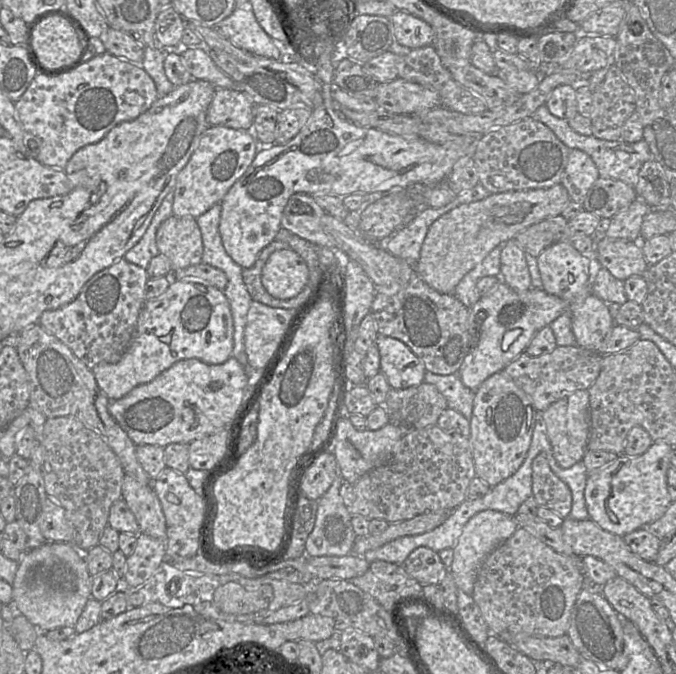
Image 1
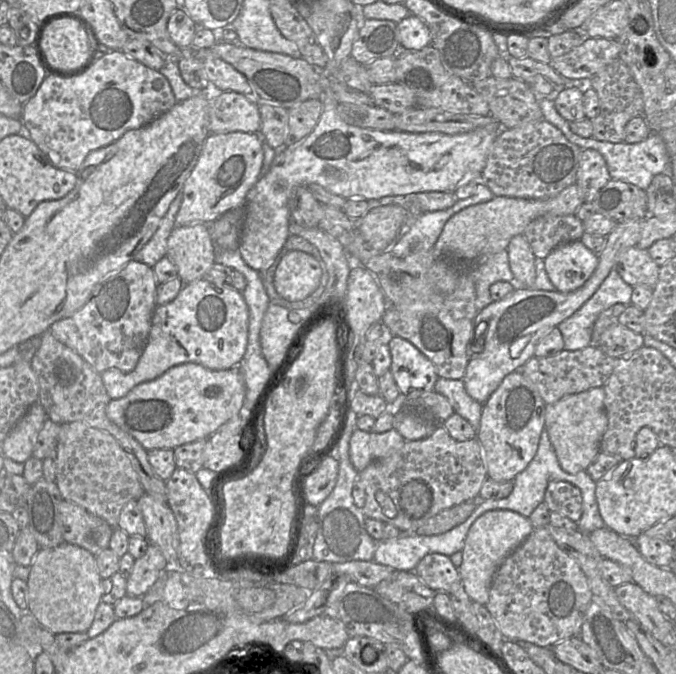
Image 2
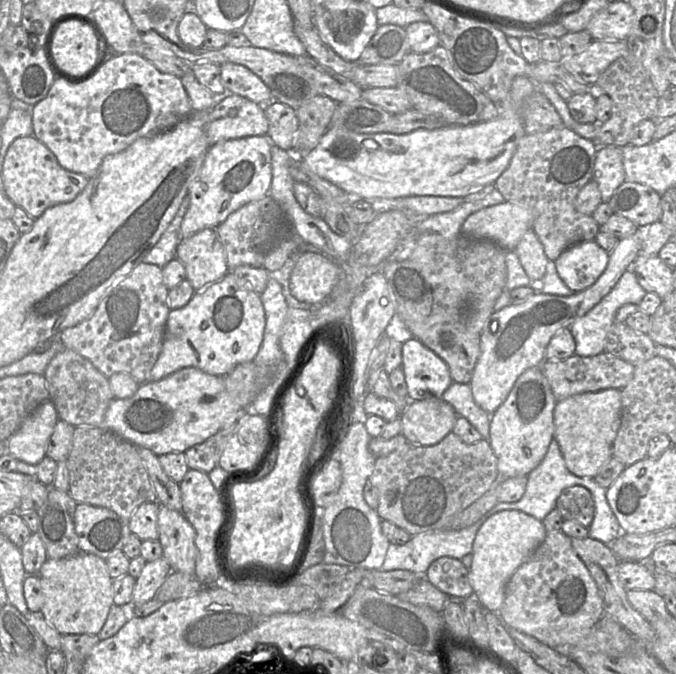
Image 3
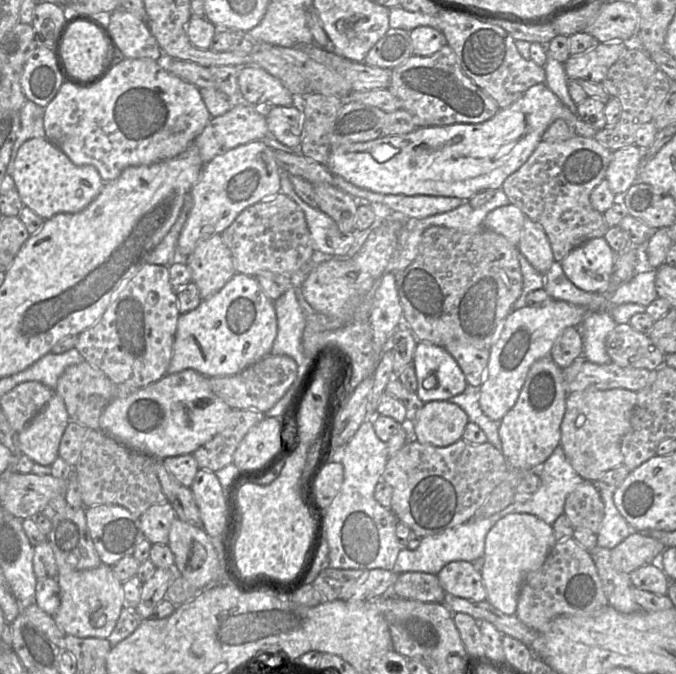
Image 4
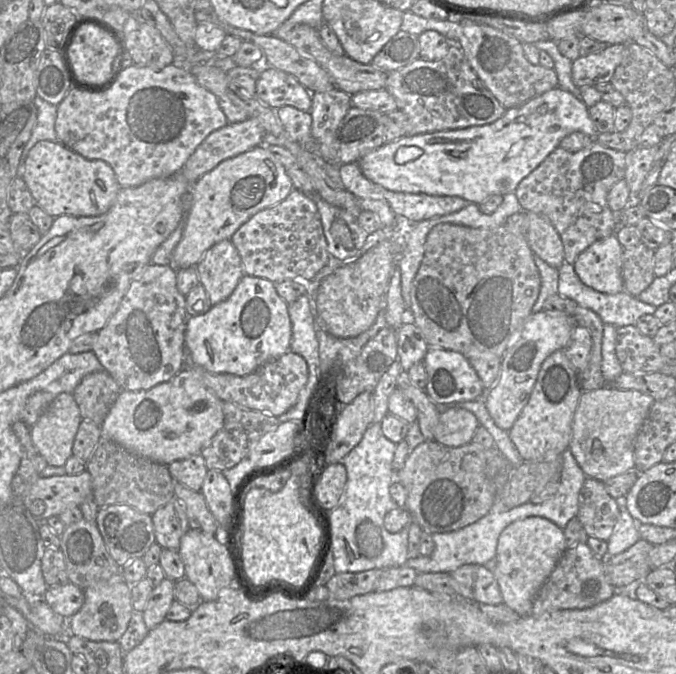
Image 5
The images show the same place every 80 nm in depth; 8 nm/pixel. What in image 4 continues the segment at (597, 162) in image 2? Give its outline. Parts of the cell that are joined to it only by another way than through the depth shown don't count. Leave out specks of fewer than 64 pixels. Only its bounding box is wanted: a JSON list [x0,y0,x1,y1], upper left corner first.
[605,145,646,196]

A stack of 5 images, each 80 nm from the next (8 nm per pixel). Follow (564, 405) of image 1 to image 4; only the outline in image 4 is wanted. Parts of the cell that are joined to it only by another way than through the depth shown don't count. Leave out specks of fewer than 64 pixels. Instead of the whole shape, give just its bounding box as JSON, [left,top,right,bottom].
[560,388,637,482]

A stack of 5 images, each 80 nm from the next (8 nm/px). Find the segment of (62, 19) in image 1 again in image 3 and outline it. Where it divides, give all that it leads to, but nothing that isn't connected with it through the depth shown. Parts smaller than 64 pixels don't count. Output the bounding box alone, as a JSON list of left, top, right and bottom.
[48,17,104,77]

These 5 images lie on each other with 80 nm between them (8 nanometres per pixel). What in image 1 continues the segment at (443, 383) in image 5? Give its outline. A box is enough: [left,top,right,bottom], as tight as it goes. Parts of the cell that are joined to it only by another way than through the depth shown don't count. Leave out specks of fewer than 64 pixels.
[376,335,425,389]

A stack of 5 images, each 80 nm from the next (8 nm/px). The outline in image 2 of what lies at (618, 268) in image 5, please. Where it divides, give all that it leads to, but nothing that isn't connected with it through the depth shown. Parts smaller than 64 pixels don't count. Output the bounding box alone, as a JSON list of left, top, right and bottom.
[543,240,599,293]

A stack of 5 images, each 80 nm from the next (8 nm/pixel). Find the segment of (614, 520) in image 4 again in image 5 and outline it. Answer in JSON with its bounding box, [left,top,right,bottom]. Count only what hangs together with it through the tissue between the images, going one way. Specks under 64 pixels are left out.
[607,498,641,556]

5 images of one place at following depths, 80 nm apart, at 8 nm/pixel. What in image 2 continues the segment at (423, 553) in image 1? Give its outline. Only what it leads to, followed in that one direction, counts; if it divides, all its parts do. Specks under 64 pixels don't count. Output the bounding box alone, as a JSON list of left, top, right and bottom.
[413,553,460,591]

